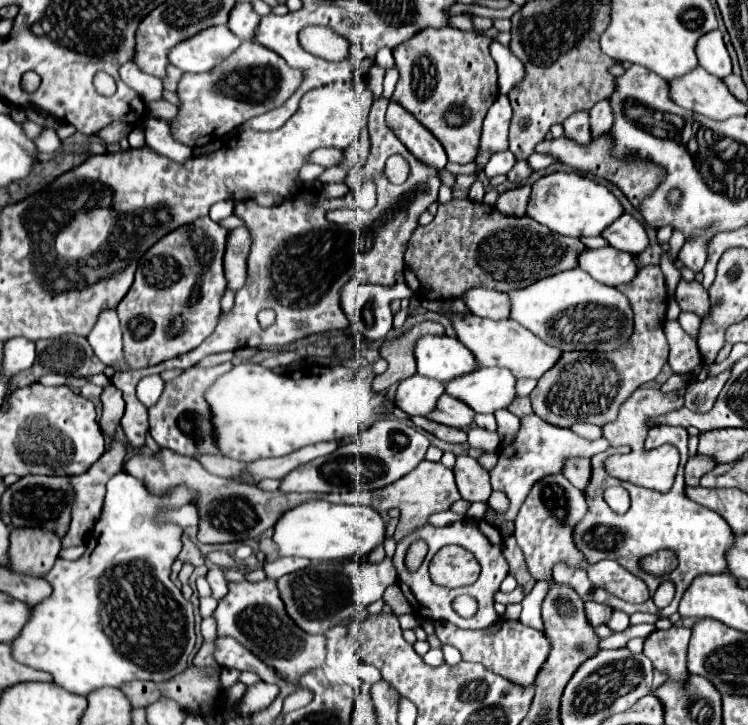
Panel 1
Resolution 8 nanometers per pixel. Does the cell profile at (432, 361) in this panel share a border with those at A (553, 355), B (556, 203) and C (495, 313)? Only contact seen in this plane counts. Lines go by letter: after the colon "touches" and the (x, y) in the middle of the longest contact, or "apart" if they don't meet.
A: touches (469, 349)
B: apart
C: apart

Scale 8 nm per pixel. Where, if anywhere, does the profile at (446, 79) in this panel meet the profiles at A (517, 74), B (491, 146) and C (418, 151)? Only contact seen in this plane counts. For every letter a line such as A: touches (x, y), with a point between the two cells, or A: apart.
A: touches (496, 66)
B: touches (483, 124)
C: touches (423, 126)

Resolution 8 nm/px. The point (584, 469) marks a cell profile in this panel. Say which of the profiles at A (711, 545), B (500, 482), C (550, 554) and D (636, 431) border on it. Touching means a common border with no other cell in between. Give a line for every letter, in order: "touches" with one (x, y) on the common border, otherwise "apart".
A: touches (591, 474)
B: touches (573, 458)
C: touches (572, 483)
D: apart

